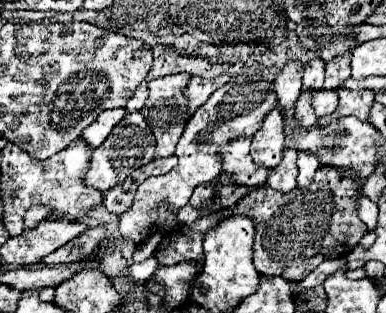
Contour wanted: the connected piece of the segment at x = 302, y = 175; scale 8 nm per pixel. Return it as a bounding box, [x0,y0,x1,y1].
[297,154,319,188]

